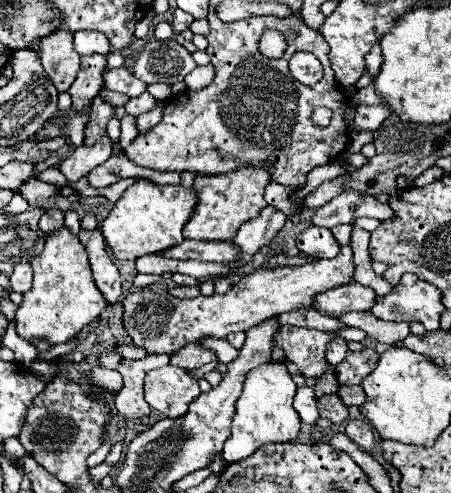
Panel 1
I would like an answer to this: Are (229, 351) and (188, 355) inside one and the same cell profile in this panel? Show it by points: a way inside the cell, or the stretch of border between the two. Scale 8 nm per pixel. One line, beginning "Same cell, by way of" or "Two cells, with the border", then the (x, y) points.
Two cells, with the border (199, 343), (202, 347), (216, 351), (217, 356), (219, 357), (219, 361)

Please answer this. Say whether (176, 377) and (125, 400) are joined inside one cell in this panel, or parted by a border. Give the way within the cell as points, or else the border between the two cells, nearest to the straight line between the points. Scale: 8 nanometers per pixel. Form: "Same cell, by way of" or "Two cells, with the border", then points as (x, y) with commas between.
Two cells, with the border (152, 409), (144, 397), (143, 384), (145, 376), (151, 370), (170, 364)

